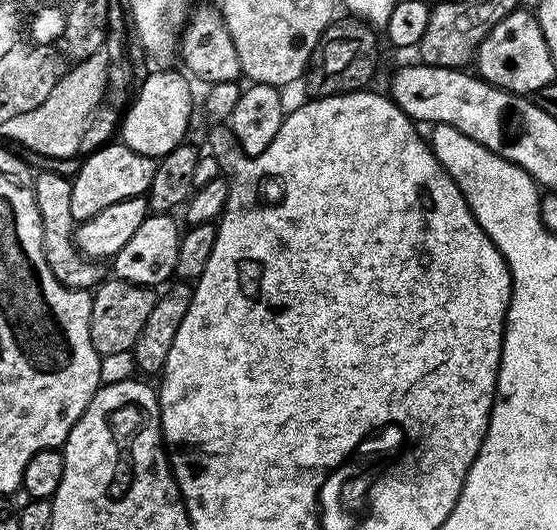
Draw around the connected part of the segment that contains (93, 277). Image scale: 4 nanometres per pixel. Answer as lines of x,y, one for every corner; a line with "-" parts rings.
43,172
34,177
35,201
41,214
41,230
43,231
43,253
45,262
49,262
49,270
53,270
53,278
67,288
94,290
103,283
102,263
88,258
75,245
75,230
77,221
73,218
73,194
71,180
59,172

